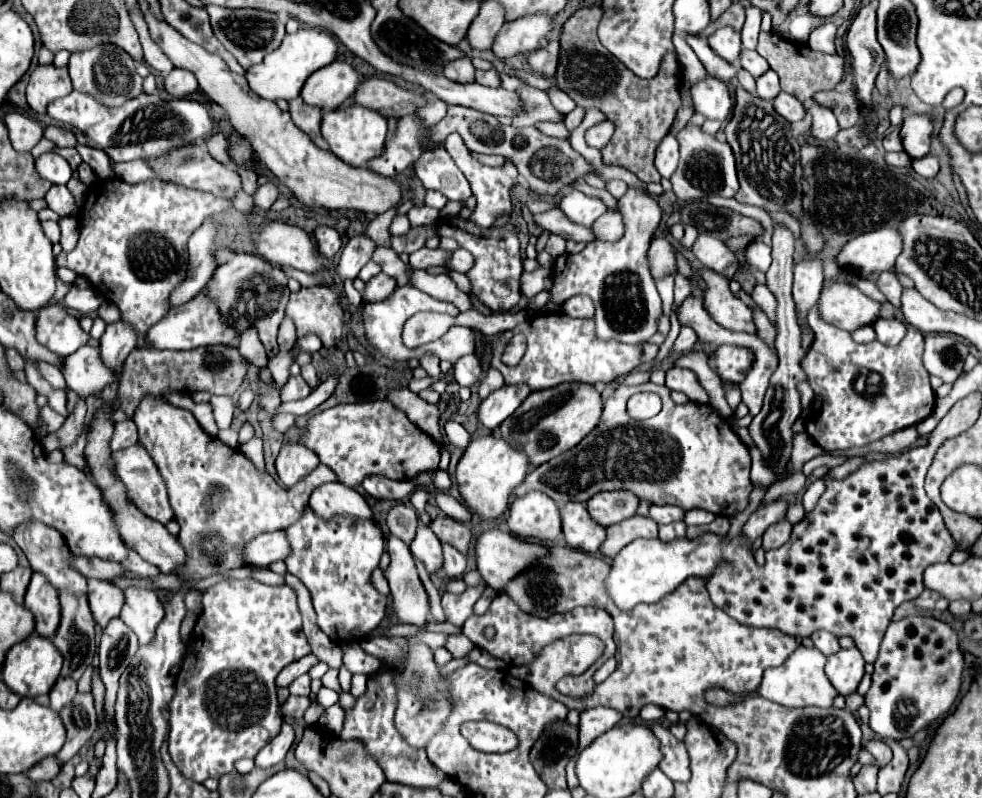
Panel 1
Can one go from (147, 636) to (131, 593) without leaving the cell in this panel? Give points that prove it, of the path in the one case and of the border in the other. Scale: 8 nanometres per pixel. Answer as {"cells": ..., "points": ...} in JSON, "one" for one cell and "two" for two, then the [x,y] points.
{"cells":"one","points":[[139,615]]}

